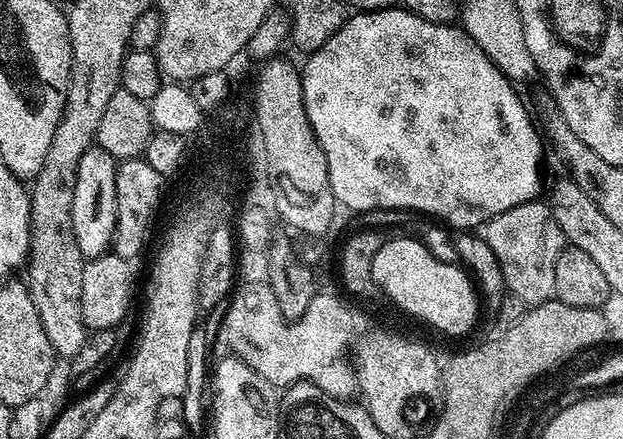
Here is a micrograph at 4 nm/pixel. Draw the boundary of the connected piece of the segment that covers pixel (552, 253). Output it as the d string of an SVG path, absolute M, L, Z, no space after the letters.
M545 201L525 202L500 216L489 218L481 227L480 237L492 248L503 272L505 289L523 301L526 308L539 306L555 297L556 260L563 252L564 239L560 224L552 216Z

